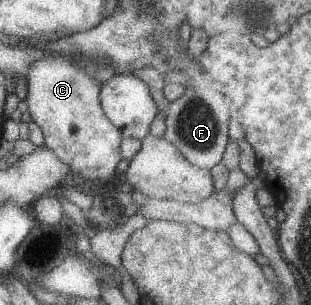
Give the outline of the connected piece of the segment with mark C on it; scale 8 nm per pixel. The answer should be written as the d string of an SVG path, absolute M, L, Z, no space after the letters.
M49 54L47 57L41 56L33 61L27 70L25 79L28 87L25 98L27 110L31 121L35 122L42 131L43 145L51 149L70 169L71 173L79 173L81 177L89 179L89 181L99 183L107 181L116 171L115 166L119 161L117 152L122 135L103 113L99 99L100 84L98 81L72 64L67 58L55 54Z

